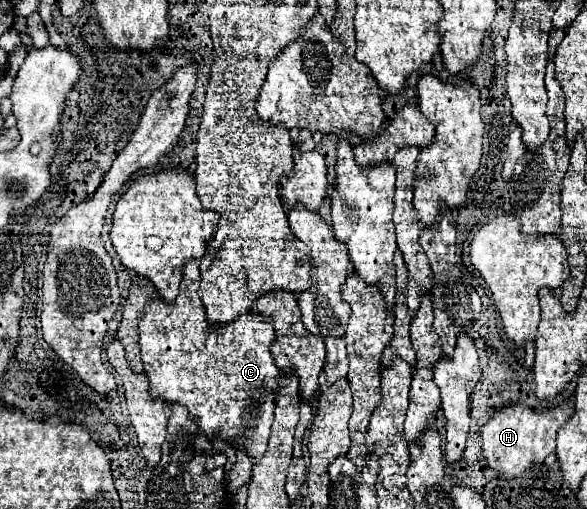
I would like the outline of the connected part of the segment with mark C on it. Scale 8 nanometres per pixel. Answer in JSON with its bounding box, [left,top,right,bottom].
[140,259,278,463]

